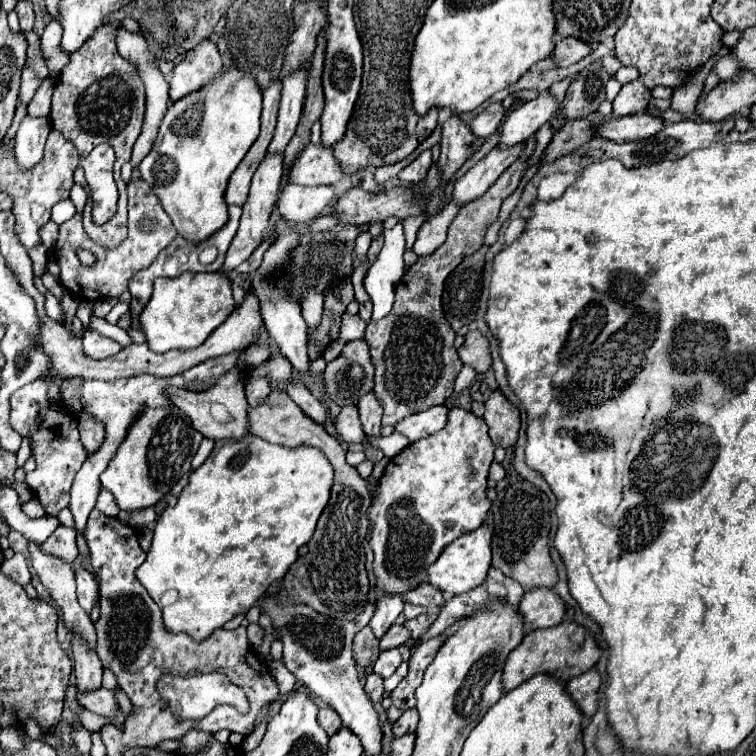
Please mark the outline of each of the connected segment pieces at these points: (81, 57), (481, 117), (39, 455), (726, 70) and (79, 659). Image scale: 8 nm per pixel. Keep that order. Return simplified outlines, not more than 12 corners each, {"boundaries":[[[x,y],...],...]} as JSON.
{"boundaries":[[[102,24],[56,80],[50,124],[80,156],[116,150],[112,220],[84,230],[122,244],[128,220],[120,166],[144,120],[144,84]],[[500,102],[490,104],[472,120],[478,138],[488,138],[506,116]],[[46,380],[12,394],[10,424],[30,440],[30,490],[48,516],[70,502],[88,458],[78,420],[52,408]],[[728,54],[722,56],[712,72],[720,80],[736,76],[738,62]],[[74,634],[74,674],[80,692],[102,686],[102,662]]]}

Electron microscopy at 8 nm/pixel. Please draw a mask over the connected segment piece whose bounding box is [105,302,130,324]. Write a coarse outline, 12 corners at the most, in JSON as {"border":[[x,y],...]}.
{"border":[[118,302],[105,320],[117,324],[119,318],[130,310],[129,303]]}

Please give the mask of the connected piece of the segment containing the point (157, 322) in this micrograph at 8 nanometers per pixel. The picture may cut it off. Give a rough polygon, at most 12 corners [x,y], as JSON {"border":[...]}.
{"border":[[220,272],[156,278],[138,316],[152,352],[196,348],[232,314]]}

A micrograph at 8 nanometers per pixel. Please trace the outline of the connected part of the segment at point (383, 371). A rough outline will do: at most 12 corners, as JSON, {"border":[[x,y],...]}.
{"border":[[534,148],[460,208],[366,326],[382,426],[444,404],[462,368],[444,280],[482,246]]}

